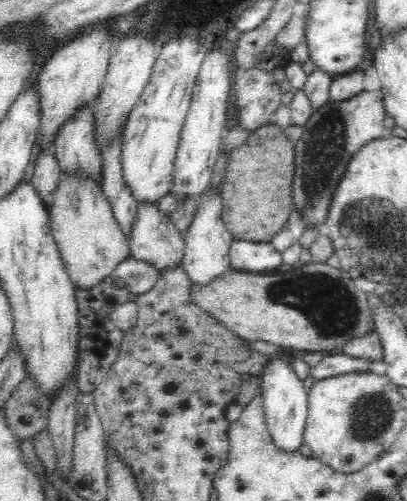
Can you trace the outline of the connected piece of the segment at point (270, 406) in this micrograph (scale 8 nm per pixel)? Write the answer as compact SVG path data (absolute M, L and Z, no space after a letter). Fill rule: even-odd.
M286 350L267 355L258 375L267 428L275 445L285 451L298 450L299 444L304 440L303 429L308 415L308 391L291 367L291 360L292 354Z

